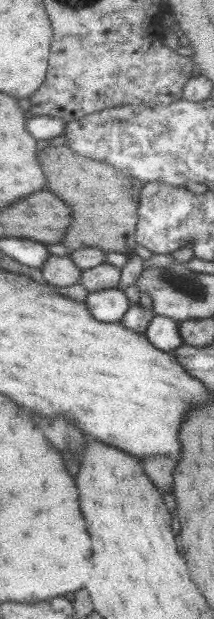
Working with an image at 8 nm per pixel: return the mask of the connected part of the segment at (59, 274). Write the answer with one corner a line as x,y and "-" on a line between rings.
49,255
36,276
49,286
64,288
77,284
81,271
68,256

